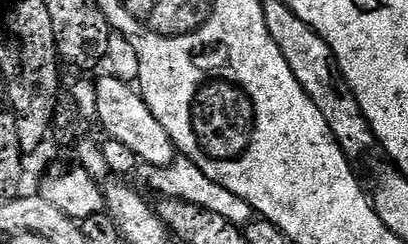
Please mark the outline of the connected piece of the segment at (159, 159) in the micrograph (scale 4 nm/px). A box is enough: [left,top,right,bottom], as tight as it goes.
[94,75,177,167]

